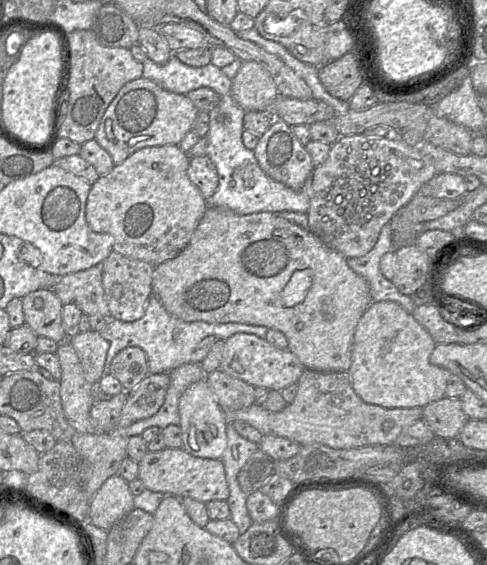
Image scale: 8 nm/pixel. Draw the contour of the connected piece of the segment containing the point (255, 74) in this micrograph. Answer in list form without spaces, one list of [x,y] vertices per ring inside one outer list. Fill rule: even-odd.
[[[244,61],[232,79],[231,97],[245,112],[265,112],[277,95],[269,72],[254,61]]]

